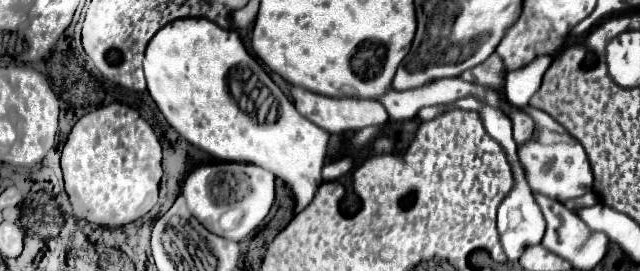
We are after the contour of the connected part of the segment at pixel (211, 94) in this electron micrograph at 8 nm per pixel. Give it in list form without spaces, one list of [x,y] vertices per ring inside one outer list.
[[[181,18],[181,20],[175,20],[171,24],[167,24],[165,28],[161,28],[149,42],[147,50],[144,52],[143,60],[141,64],[137,66],[135,70],[137,78],[143,78],[145,80],[145,90],[135,90],[135,91],[148,91],[151,94],[151,98],[155,100],[155,104],[159,106],[159,110],[163,112],[165,120],[187,140],[191,142],[193,146],[205,150],[207,154],[215,156],[217,160],[225,160],[225,162],[247,162],[247,164],[255,164],[255,166],[263,166],[265,170],[271,170],[277,178],[285,180],[291,188],[293,188],[293,194],[295,194],[295,214],[301,212],[313,198],[315,190],[319,188],[319,182],[321,182],[321,168],[323,168],[323,160],[325,160],[325,148],[327,148],[327,142],[329,142],[329,134],[323,130],[323,128],[317,128],[317,124],[305,120],[305,116],[301,116],[295,106],[291,104],[291,100],[275,86],[275,82],[269,78],[269,74],[261,68],[261,64],[245,50],[243,42],[241,42],[241,36],[237,30],[223,30],[219,28],[217,24],[213,24],[211,20],[207,18]]]

